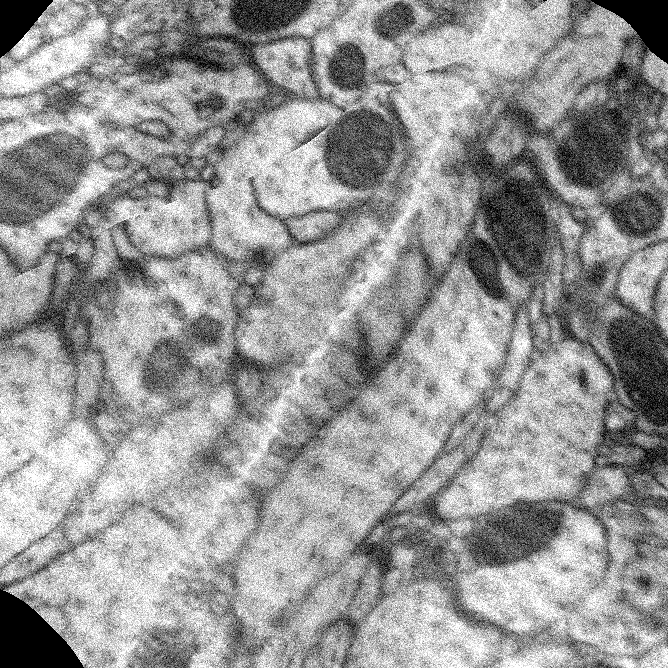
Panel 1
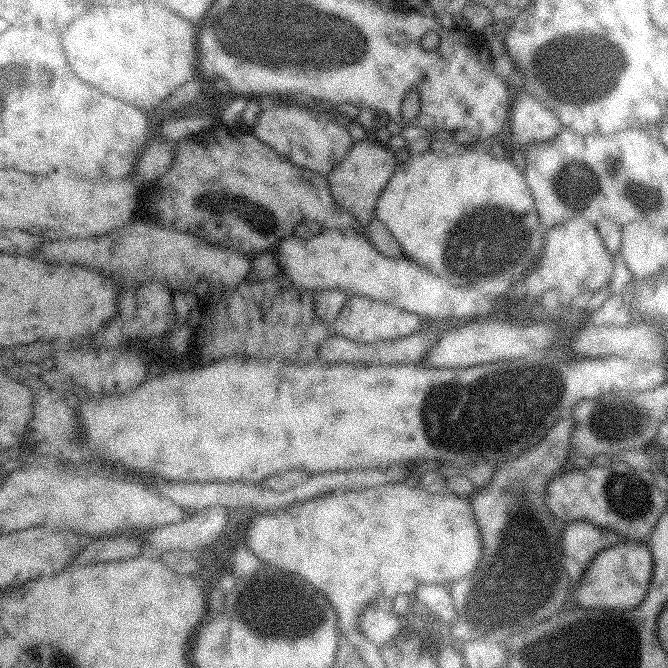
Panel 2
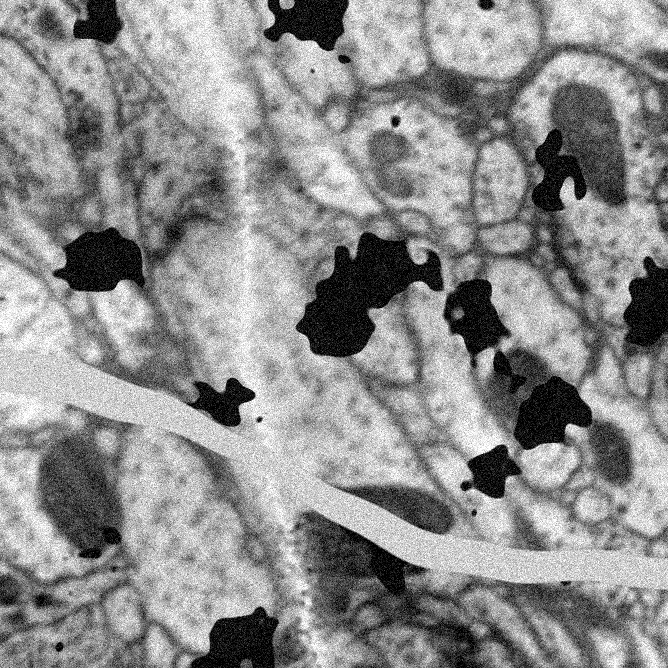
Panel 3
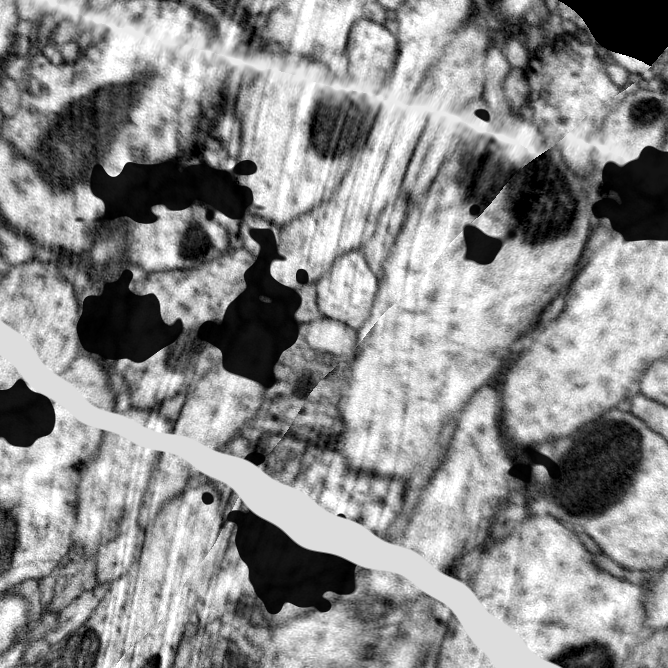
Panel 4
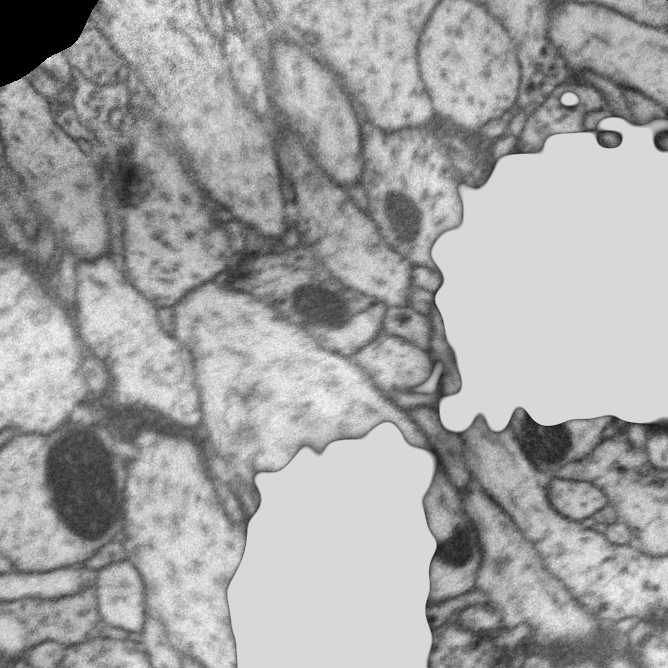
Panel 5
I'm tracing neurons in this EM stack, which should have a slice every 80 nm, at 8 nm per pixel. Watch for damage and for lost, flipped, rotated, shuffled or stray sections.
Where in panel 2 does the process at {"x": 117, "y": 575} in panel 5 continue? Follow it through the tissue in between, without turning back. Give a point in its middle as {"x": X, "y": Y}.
{"x": 383, "y": 628}

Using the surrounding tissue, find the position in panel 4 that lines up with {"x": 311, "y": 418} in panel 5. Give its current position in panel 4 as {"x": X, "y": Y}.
{"x": 441, "y": 300}

